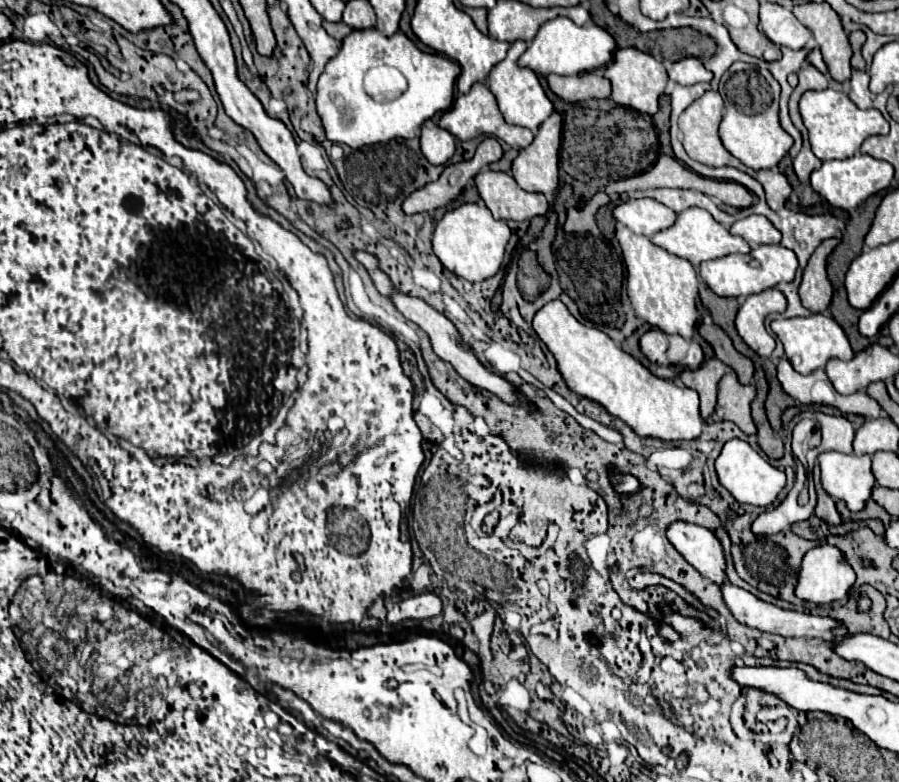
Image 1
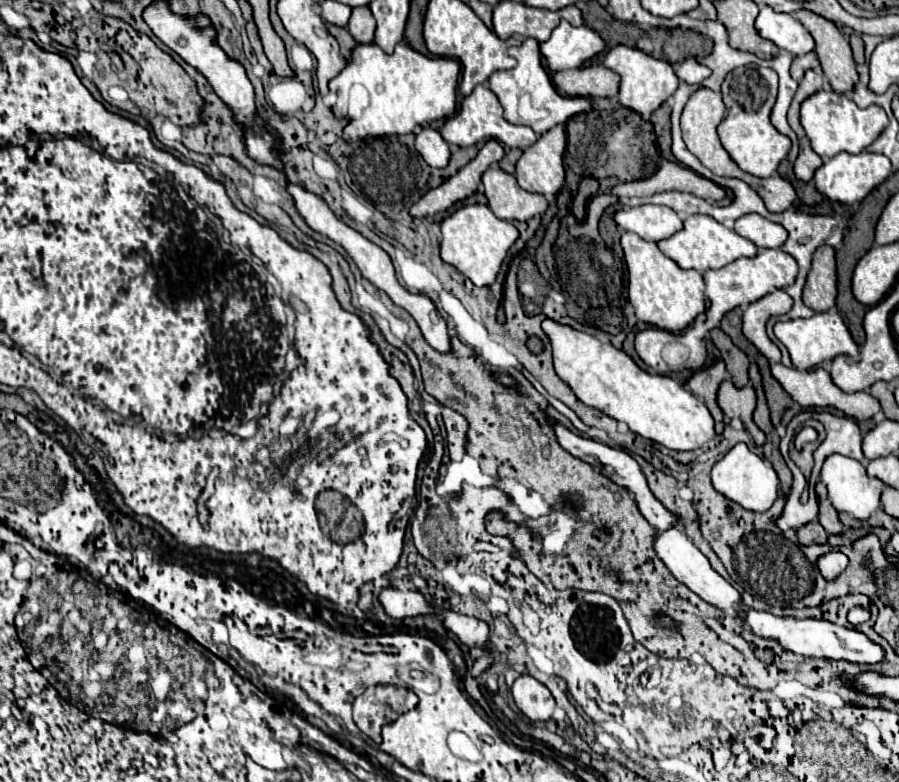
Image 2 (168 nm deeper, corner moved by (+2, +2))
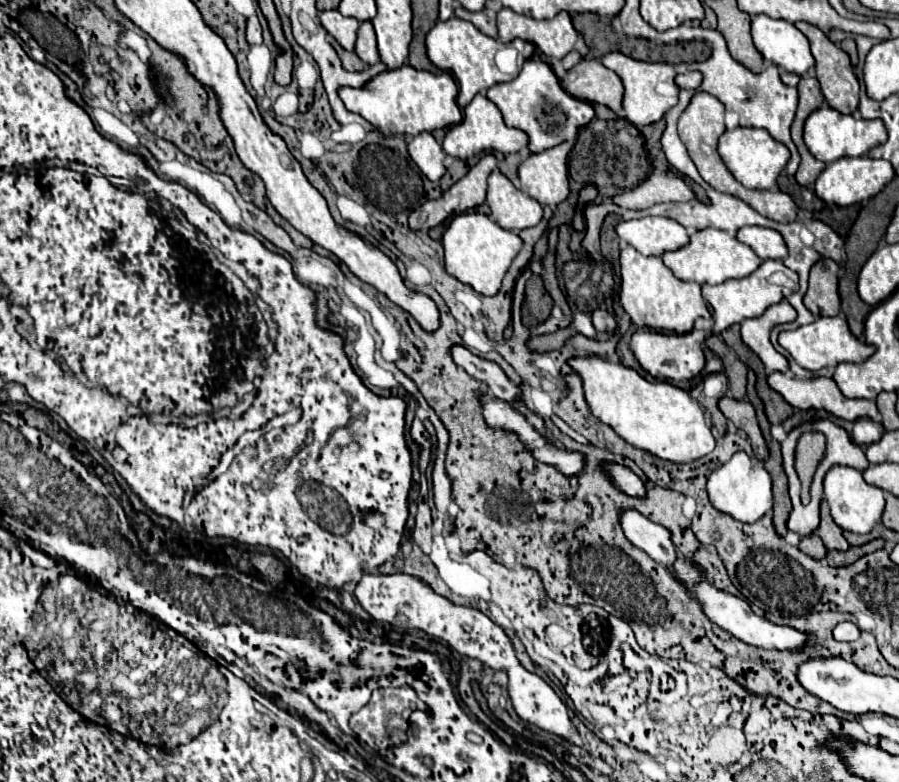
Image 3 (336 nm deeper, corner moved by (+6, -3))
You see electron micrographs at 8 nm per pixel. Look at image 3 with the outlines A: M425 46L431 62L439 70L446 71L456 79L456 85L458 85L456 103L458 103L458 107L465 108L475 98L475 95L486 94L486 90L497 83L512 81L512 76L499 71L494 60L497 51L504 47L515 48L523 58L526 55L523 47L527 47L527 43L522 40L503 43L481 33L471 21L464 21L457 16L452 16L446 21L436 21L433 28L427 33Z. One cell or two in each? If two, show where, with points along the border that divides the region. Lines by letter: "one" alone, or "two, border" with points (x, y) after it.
A: one

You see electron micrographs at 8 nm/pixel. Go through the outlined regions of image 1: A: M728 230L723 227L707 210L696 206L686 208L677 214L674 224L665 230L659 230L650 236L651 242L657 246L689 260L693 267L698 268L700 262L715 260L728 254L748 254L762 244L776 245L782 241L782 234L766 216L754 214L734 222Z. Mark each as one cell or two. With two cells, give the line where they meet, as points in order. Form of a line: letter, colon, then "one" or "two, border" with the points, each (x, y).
A: two, border (728, 231), (739, 235), (752, 248)

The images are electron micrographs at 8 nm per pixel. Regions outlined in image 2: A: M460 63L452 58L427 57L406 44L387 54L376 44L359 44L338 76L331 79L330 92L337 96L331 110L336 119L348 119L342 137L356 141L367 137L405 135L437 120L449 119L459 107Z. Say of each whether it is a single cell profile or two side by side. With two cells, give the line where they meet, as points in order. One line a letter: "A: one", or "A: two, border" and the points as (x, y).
A: one

